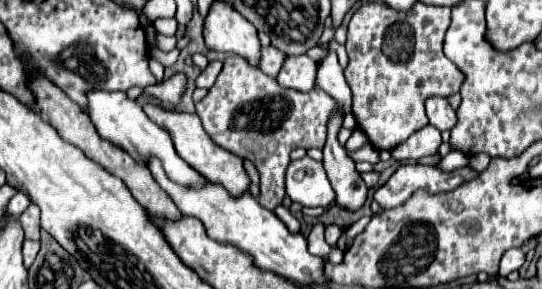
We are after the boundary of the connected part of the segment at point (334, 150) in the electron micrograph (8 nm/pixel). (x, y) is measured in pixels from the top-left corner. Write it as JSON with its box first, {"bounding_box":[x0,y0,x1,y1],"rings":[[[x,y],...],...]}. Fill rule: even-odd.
{"bounding_box":[323,111,367,209],"rings":[[[333,111],[327,125],[327,141],[323,147],[323,167],[337,193],[337,203],[347,209],[359,209],[367,199],[367,185],[355,171],[355,163],[339,145],[337,133],[343,123],[343,113]]]}

